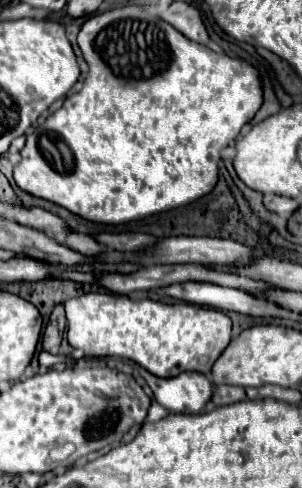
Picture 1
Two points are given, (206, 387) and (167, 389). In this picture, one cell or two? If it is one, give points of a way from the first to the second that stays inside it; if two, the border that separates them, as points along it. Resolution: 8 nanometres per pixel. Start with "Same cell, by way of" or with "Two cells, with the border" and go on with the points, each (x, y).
Same cell, by way of (199, 381), (186, 380)

